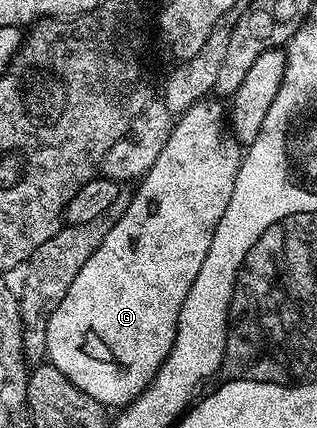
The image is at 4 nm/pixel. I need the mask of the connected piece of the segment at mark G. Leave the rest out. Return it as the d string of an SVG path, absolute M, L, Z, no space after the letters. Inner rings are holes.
M219 100L195 101L185 113L179 114L175 118L172 130L168 133L166 147L162 147L162 155L158 155L158 159L154 159L148 174L141 177L135 186L137 189L136 194L132 197L132 202L125 207L124 214L120 218L117 216L113 220L111 227L108 228L106 239L102 239L102 243L98 243L98 251L94 251L94 255L90 255L90 259L86 259L82 271L78 271L78 275L74 275L74 283L70 283L70 291L66 291L62 303L58 303L54 315L50 315L46 327L47 360L54 367L58 367L58 371L62 371L62 375L66 375L66 379L70 379L70 383L74 383L74 387L86 391L86 395L90 395L90 399L94 399L99 405L105 407L129 405L138 395L142 395L142 391L156 377L161 363L168 357L170 347L176 338L176 324L178 315L182 311L182 303L186 303L186 295L190 295L190 287L194 287L194 279L198 279L198 271L202 271L202 263L206 259L206 254L210 252L214 231L226 211L226 206L230 203L230 194L234 191L234 179L240 170L241 156L242 146L232 134L226 120L225 106Z

